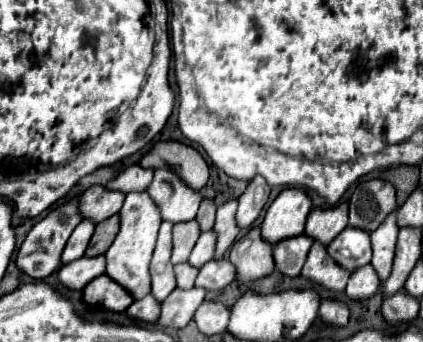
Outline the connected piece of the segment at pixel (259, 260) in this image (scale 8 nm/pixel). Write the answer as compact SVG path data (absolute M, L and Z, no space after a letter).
M258 229L246 231L234 243L228 261L236 267L236 279L240 287L250 281L268 277L274 271L272 247L268 243L262 243Z

